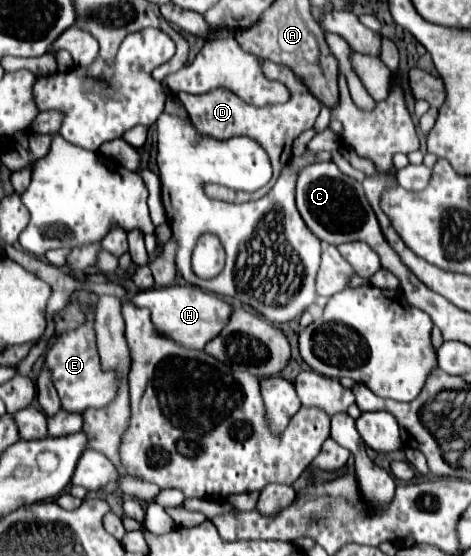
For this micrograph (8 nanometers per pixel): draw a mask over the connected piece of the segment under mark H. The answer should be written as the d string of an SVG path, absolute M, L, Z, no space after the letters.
M162 286L154 290L142 290L132 298L138 306L148 306L152 312L152 322L164 330L164 334L176 338L176 342L184 342L184 346L192 346L196 350L204 350L204 346L216 338L222 328L228 324L234 306L196 286Z

